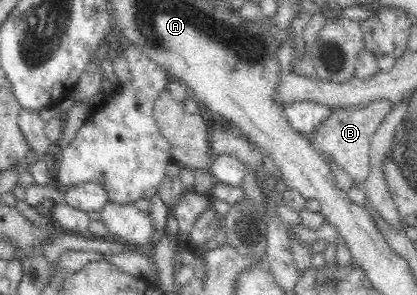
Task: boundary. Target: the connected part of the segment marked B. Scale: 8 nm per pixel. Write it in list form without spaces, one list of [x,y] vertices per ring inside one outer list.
[[[372,100],[364,106],[350,109],[334,109],[332,114],[308,137],[311,145],[324,157],[329,158],[344,170],[353,180],[353,186],[364,184],[369,174],[369,150],[372,135],[390,112],[392,103],[388,100]]]

